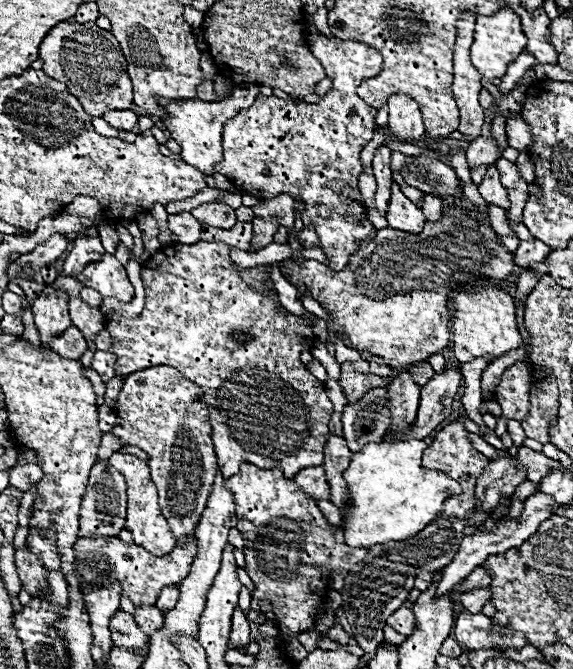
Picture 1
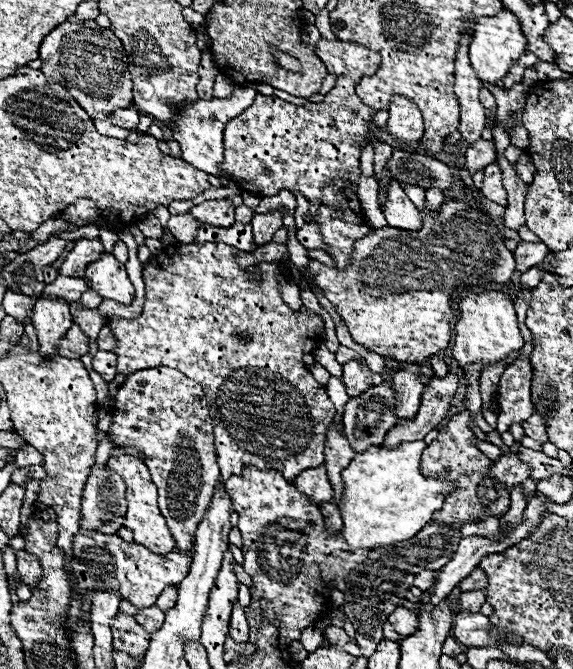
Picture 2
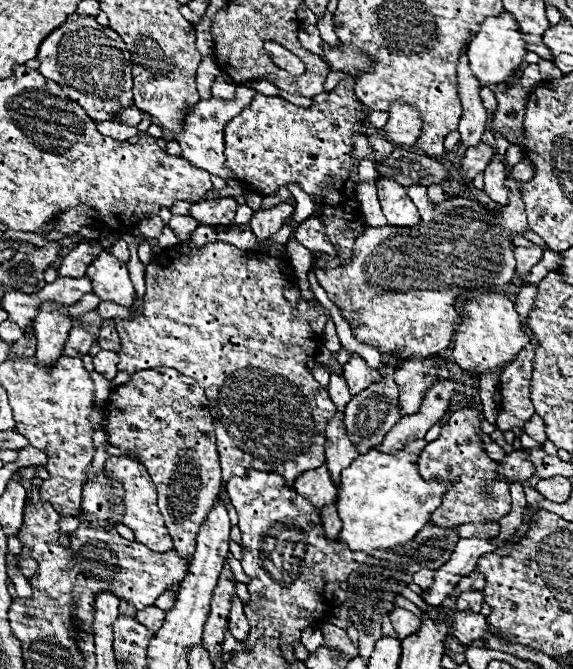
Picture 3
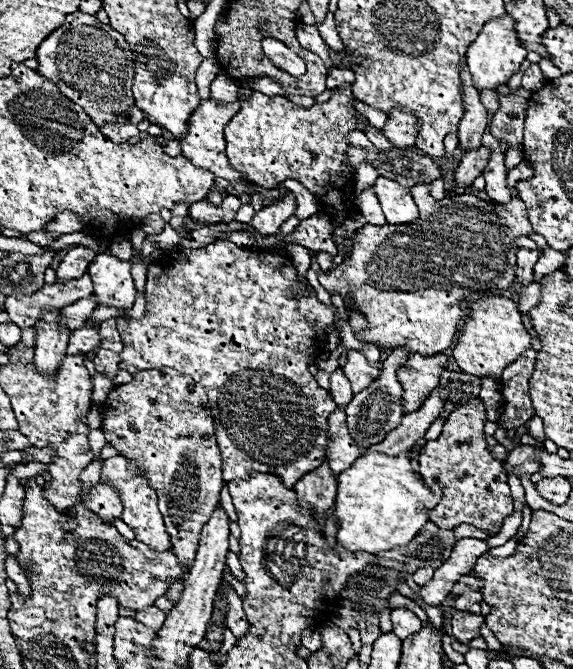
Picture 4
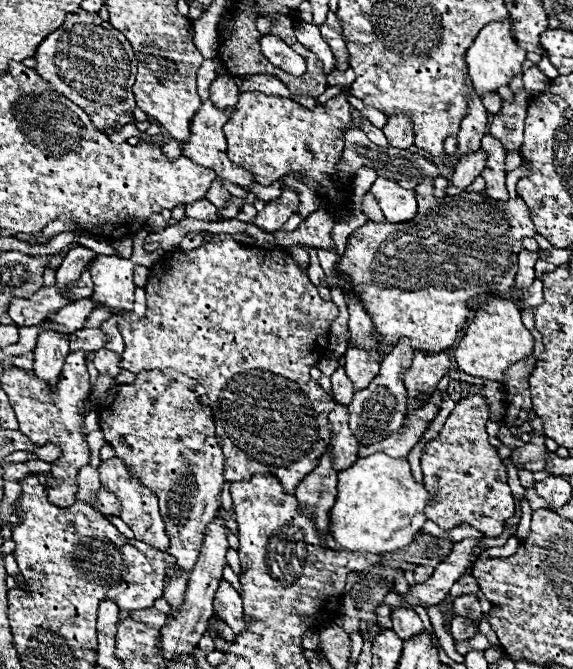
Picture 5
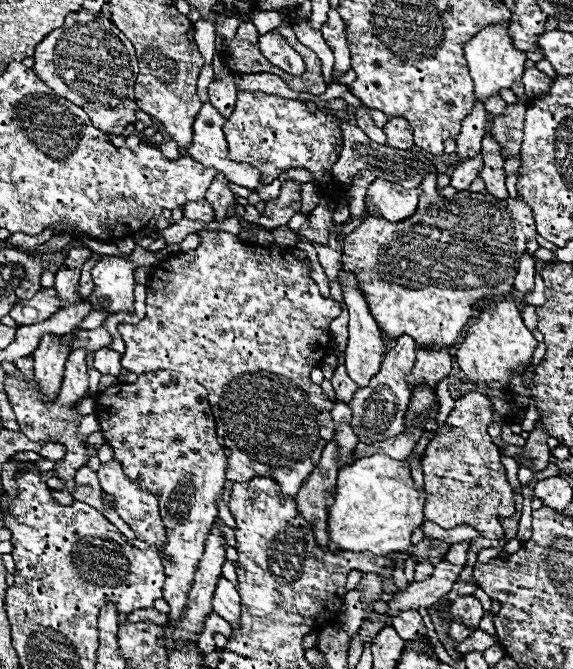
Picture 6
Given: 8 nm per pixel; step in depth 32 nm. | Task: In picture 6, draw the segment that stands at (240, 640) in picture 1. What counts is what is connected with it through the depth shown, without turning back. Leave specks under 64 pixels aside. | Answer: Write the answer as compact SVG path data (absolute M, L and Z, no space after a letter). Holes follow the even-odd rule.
M226 578L218 580L214 598L212 598L212 610L222 616L234 630L240 628L240 596L238 590L232 586L232 582L228 582Z

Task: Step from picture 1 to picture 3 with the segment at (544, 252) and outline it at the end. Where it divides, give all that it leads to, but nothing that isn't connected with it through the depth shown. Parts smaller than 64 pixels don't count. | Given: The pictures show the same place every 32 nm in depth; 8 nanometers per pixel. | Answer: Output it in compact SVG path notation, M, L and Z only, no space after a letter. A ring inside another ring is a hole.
M518 246L516 250L516 272L524 278L534 264L538 264L546 252L546 246Z

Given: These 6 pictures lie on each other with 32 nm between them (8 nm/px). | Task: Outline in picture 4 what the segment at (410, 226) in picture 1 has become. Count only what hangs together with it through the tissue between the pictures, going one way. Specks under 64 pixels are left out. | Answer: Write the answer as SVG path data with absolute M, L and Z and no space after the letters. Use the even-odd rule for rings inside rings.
M380 176L374 182L374 192L382 204L388 224L414 224L418 220L418 208L410 192L398 182Z

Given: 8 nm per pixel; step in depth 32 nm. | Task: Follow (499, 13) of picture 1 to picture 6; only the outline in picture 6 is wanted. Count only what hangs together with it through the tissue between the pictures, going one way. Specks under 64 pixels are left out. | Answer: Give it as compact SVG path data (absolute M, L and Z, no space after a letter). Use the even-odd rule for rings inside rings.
M490 24L486 28L482 28L464 48L464 56L468 60L468 68L470 68L470 76L474 80L474 92L478 100L486 100L488 96L498 94L502 88L510 88L512 82L516 78L522 76L524 72L524 62L526 62L526 52L518 50L512 44L512 38L508 34L510 24Z

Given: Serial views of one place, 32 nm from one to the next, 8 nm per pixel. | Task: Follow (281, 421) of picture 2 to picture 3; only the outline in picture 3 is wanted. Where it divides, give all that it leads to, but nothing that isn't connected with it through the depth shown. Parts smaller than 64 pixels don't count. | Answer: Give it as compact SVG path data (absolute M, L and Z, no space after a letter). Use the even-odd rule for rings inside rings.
M214 242L214 244L204 244L200 248L192 248L186 244L176 244L170 246L168 250L164 250L162 254L158 254L156 258L152 258L152 262L146 266L146 294L144 294L144 314L134 318L134 320L114 320L116 322L116 332L120 336L120 362L118 362L118 370L120 372L140 372L140 370L150 370L150 368L158 368L158 366L168 366L168 368L176 368L178 372L194 378L196 382L200 382L202 388L212 388L214 398L212 404L218 404L216 396L222 394L222 406L210 406L210 414L214 418L214 426L216 426L216 446L218 446L218 454L220 454L220 466L222 466L222 480L230 480L232 476L244 476L246 468L254 468L254 470L262 470L262 472L280 472L286 480L286 484L294 484L294 480L312 468L318 468L324 464L324 444L326 444L326 426L330 422L330 418L336 414L336 406L332 404L326 388L322 388L310 374L308 366L306 366L306 358L308 356L316 356L318 352L318 344L322 344L322 332L326 326L326 310L318 304L318 308L312 308L308 302L300 302L296 308L290 306L290 302L284 300L284 286L294 284L294 276L290 270L290 264L286 258L252 258L252 260L244 260L244 252L238 250L232 244L226 242Z

